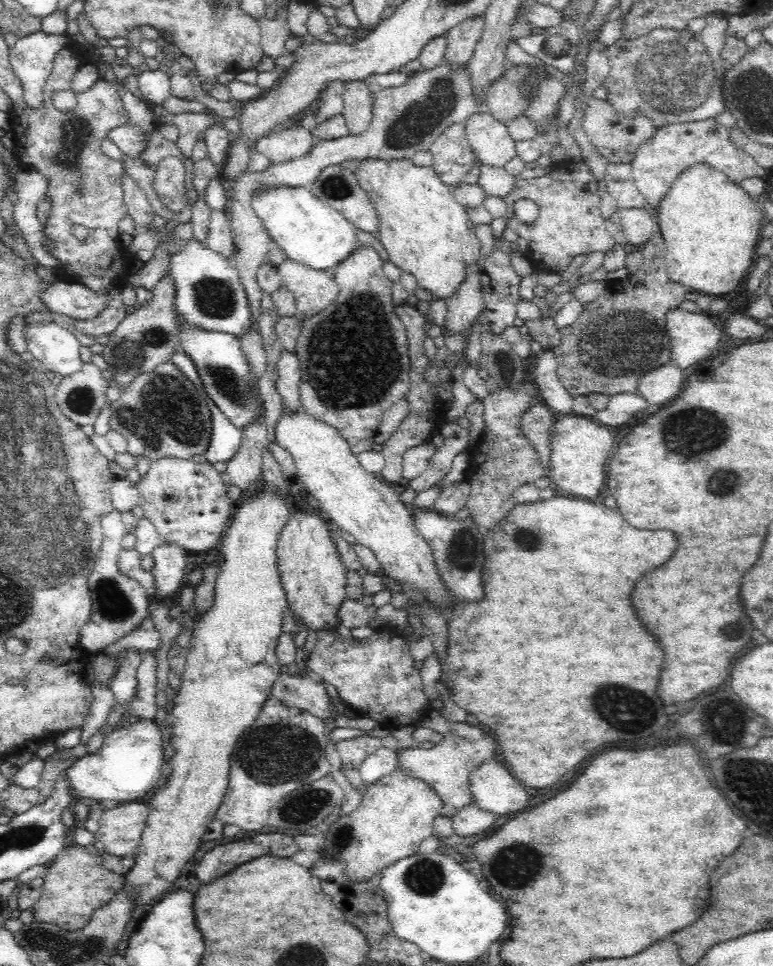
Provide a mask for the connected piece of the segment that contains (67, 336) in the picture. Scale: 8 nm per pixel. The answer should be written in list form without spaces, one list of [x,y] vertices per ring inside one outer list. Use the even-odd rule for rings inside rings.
[[[24,322],[22,341],[32,358],[42,362],[46,370],[62,374],[63,377],[76,372],[83,362],[80,360],[78,338],[56,322]]]

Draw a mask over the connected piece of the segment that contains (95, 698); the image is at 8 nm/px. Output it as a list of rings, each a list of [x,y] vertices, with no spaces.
[[[94,688],[92,698],[87,710],[87,715],[83,718],[81,743],[87,745],[90,738],[98,733],[99,728],[106,724],[106,717],[114,705],[115,698],[112,693],[103,688]]]

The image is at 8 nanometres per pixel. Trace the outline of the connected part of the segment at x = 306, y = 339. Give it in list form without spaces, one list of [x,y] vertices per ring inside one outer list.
[[[363,245],[354,252],[352,257],[331,271],[340,288],[337,300],[316,317],[302,318],[295,351],[300,357],[301,379],[297,382],[297,394],[300,394],[302,413],[310,421],[325,424],[335,430],[357,459],[362,452],[377,448],[375,437],[384,414],[407,396],[410,365],[406,331],[394,315],[394,282],[383,273],[384,261],[374,249]]]

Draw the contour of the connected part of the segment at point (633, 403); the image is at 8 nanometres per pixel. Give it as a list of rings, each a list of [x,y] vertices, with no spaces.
[[[639,392],[613,394],[603,410],[597,411],[595,421],[600,425],[624,426],[636,414],[648,410],[649,403]]]

